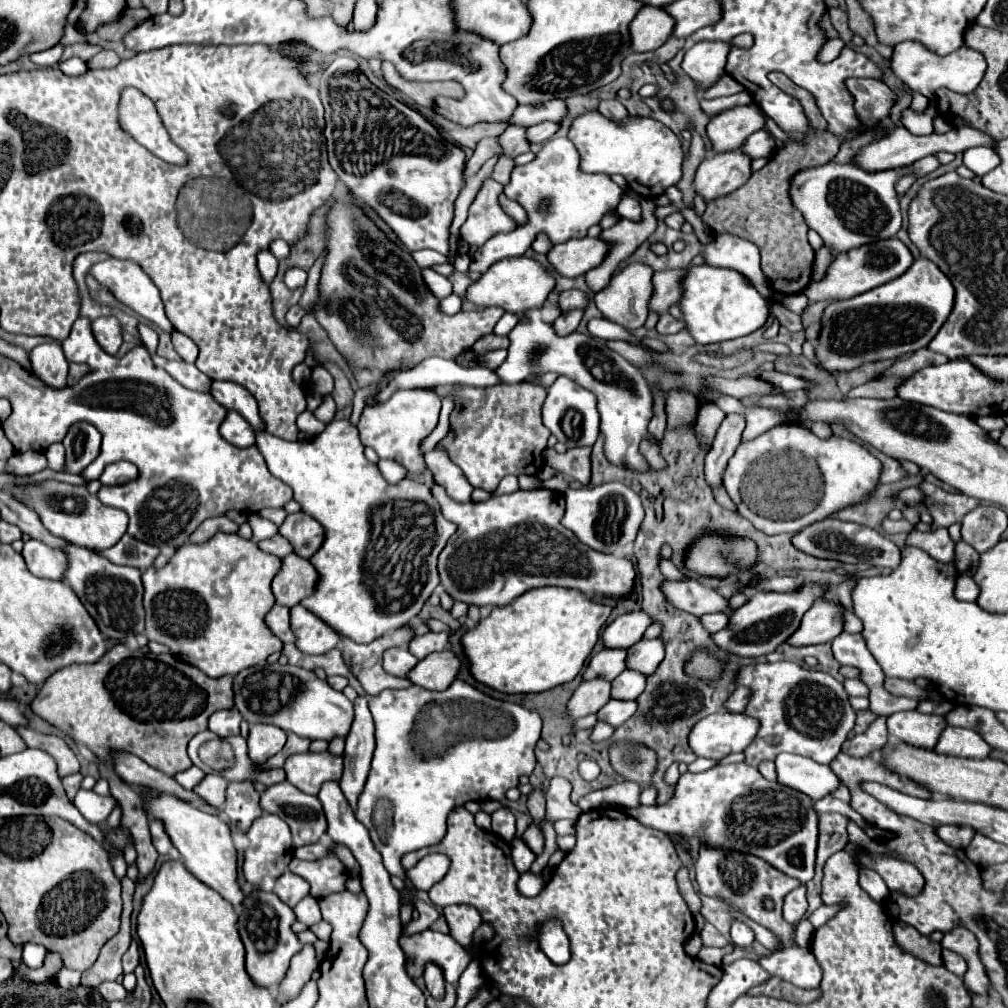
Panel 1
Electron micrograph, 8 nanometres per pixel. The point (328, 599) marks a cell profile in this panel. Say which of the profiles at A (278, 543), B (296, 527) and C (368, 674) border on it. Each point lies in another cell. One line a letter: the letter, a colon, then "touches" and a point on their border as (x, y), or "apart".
A: apart
B: touches (322, 529)
C: touches (373, 639)

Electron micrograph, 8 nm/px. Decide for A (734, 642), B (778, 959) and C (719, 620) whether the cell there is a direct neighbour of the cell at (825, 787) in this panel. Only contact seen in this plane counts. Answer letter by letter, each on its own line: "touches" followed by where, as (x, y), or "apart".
A: apart
B: apart
C: apart

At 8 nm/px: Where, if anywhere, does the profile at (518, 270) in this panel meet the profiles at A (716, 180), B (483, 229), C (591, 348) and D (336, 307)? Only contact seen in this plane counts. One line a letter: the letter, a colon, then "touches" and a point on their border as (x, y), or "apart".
A: apart
B: apart
C: touches (529, 307)
D: touches (493, 306)

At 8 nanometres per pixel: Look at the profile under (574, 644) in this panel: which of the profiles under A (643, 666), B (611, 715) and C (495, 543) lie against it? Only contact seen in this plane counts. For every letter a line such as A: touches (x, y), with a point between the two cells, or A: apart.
A: apart
B: apart
C: touches (547, 586)

